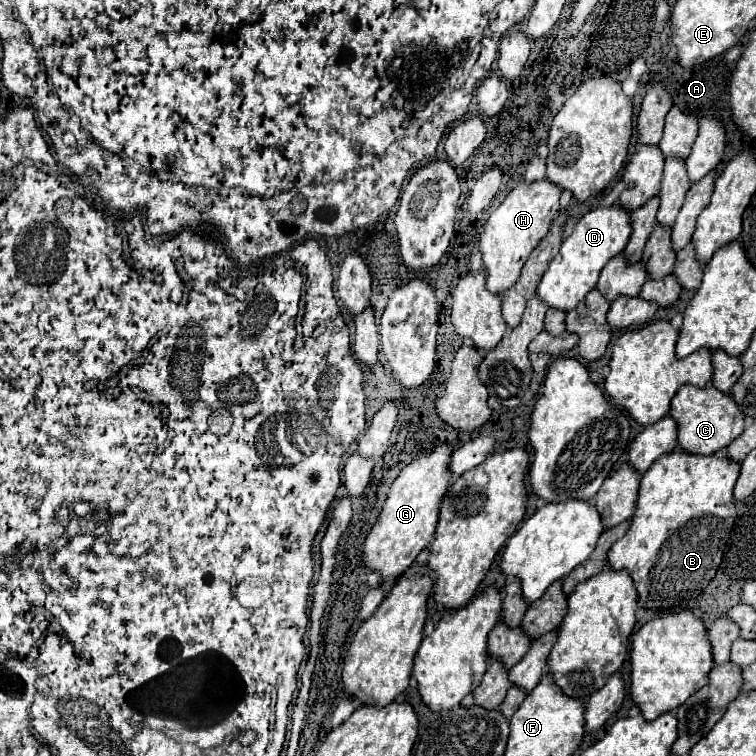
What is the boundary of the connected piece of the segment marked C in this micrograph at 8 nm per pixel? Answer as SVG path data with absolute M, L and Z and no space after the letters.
M712 383L706 387L682 385L672 399L670 415L678 421L678 445L700 455L712 455L714 451L724 449L744 431L742 409L734 403L732 395L718 391Z

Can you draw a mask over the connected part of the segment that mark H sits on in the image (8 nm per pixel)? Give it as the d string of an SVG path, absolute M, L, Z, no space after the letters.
M540 179L532 183L522 181L506 195L502 205L490 215L480 237L480 251L488 269L488 291L502 293L516 283L524 261L538 245L538 241L548 233L550 223L558 215L560 193L562 189L556 187L556 183L550 183L550 179Z

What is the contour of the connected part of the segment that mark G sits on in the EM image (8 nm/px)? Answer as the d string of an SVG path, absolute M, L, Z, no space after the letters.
M446 441L422 455L420 459L408 463L398 479L392 483L388 499L382 507L378 523L370 529L364 541L364 565L378 571L382 577L396 577L406 571L418 553L430 545L434 537L434 527L438 525L438 503L442 503L442 495L450 491L450 483L454 475L450 471L450 455L454 447Z

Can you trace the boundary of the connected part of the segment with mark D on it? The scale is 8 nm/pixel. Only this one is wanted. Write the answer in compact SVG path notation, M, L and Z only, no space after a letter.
M612 205L612 207L598 207L586 213L576 225L570 237L564 239L558 255L550 261L540 285L538 285L538 295L540 299L556 309L570 311L574 309L590 289L596 287L598 275L602 267L620 251L624 251L628 239L630 239L630 209L622 209L622 205Z

